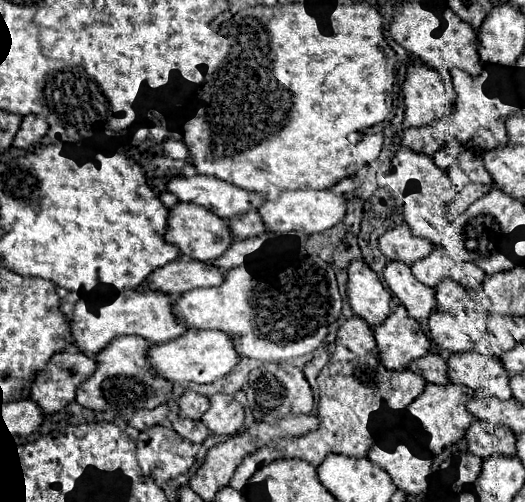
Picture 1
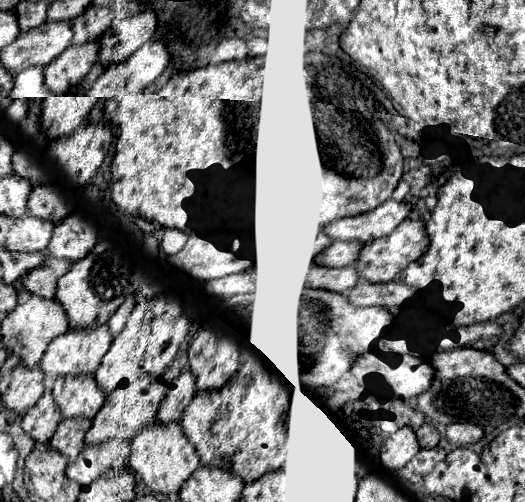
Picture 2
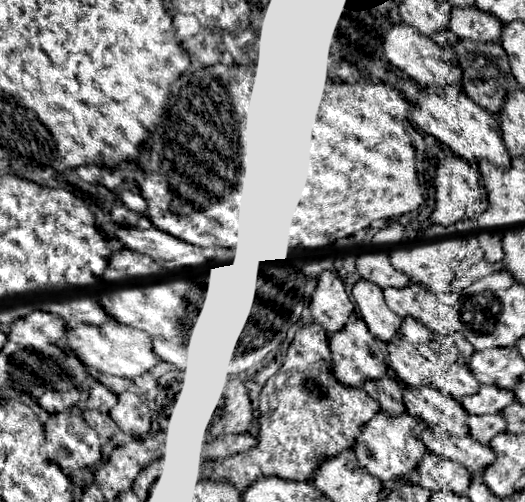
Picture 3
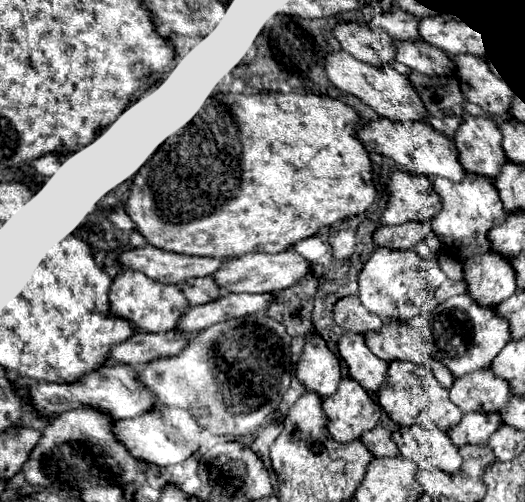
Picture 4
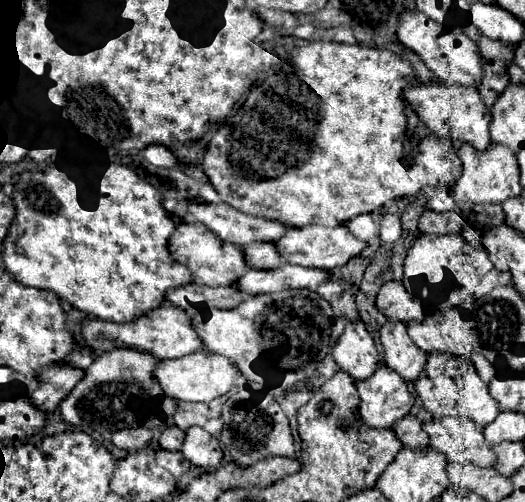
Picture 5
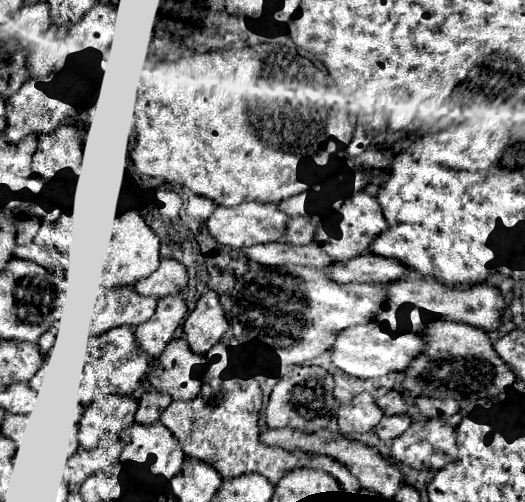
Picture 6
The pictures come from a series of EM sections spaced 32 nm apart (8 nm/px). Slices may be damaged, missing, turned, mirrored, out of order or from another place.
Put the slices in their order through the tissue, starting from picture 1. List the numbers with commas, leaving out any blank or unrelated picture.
1, 3, 6, 4, 5, 2

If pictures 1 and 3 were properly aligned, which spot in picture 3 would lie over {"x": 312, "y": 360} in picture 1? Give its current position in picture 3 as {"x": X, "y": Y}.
{"x": 260, "y": 371}

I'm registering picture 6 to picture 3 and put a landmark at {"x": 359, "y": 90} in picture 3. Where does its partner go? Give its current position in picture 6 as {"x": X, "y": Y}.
{"x": 195, "y": 64}

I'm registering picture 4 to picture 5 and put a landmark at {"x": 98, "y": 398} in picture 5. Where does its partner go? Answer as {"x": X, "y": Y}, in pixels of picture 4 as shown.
{"x": 61, "y": 457}

